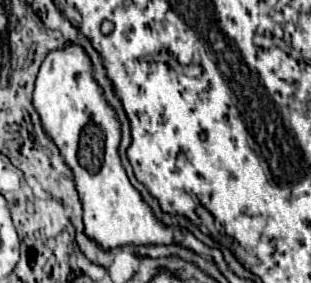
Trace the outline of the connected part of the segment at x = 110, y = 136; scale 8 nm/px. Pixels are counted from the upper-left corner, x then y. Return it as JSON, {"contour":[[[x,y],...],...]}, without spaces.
{"contour":[[[66,42],[64,48],[48,52],[36,78],[32,102],[46,134],[60,146],[64,160],[76,174],[76,190],[80,190],[80,200],[84,202],[84,232],[90,238],[96,238],[104,248],[174,242],[174,230],[160,224],[154,210],[126,176],[118,154],[122,126],[94,80],[92,62],[80,44]]]}

